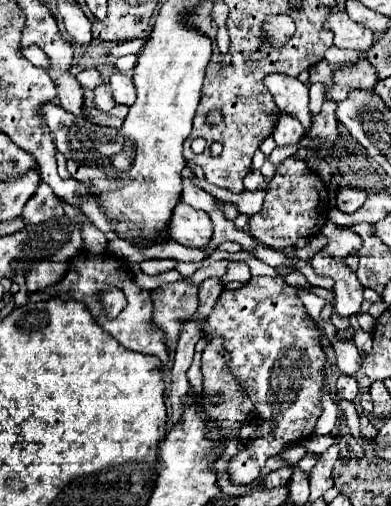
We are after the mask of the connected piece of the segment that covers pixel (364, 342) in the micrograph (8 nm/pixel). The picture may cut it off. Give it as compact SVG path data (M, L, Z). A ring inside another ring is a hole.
M352 315L352 317L350 317L350 325L352 325L354 331L356 331L356 335L354 335L354 343L356 343L356 347L362 349L364 353L370 353L370 349L372 349L372 335L366 333L366 331L360 327L360 323L358 323L358 315Z

